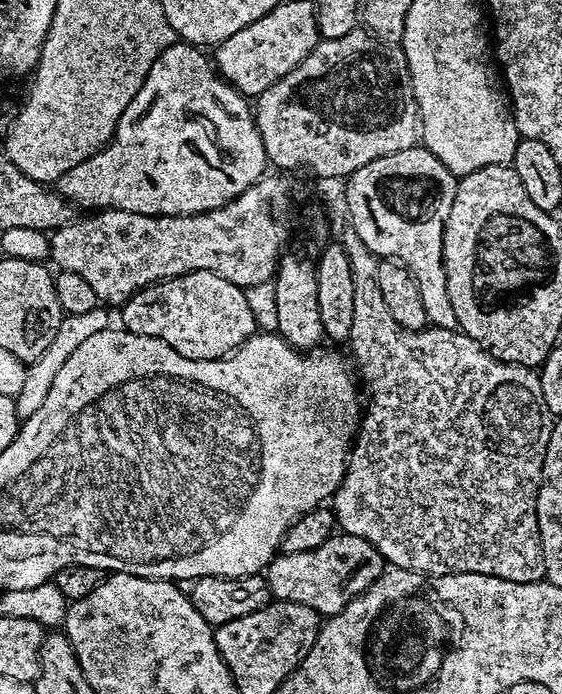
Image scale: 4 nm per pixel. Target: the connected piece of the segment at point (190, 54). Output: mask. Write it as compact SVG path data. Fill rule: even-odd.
M177 42L166 50L162 50L162 54L158 54L154 66L150 66L150 74L146 74L146 82L142 82L142 86L138 90L138 94L134 94L130 106L126 106L126 110L122 110L122 118L118 118L115 136L100 151L95 152L90 158L78 162L78 166L66 170L66 174L60 176L58 191L69 204L73 206L81 204L84 210L117 208L118 210L130 210L134 214L185 216L186 214L198 214L199 212L214 210L218 206L222 206L226 202L241 196L250 185L257 183L263 177L260 175L263 174L264 168L266 169L268 155L262 146L262 138L258 134L254 108L250 103L249 97L241 94L234 85L229 84L216 71L213 61L209 57L207 60L200 52L203 51L195 44Z

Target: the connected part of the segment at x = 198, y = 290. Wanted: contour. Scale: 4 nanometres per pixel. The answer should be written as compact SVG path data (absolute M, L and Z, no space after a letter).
M191 272L148 284L119 312L123 331L158 338L178 354L195 360L223 360L258 332L245 289L213 272Z

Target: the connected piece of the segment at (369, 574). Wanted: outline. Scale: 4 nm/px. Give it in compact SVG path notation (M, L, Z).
M334 534L314 550L302 550L302 554L285 552L273 556L266 569L266 588L277 600L310 606L321 617L327 618L338 614L350 601L374 586L385 567L384 555L370 546L370 542L357 536Z

